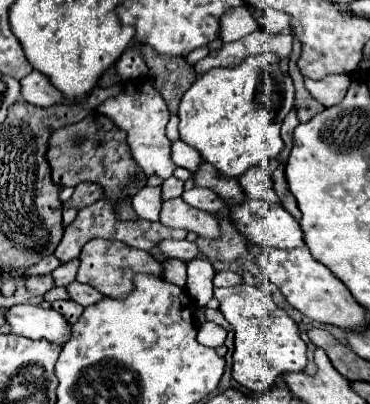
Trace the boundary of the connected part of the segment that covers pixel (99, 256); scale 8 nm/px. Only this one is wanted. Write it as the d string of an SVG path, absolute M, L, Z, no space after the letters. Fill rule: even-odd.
M93 239L81 251L81 267L77 273L77 281L93 285L97 291L101 291L107 297L123 299L127 293L133 291L133 275L137 275L137 273L149 273L153 277L163 277L163 265L159 261L155 261L149 253L131 249L131 247L123 245L121 241Z

